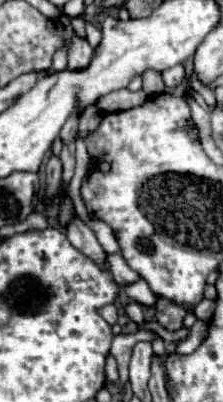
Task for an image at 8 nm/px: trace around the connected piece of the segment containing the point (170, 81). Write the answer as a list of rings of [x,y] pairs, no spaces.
[[[178,65],[178,67],[172,67],[172,69],[166,69],[166,71],[162,73],[162,79],[164,79],[166,89],[174,89],[174,87],[178,87],[178,85],[186,79],[184,65]]]

